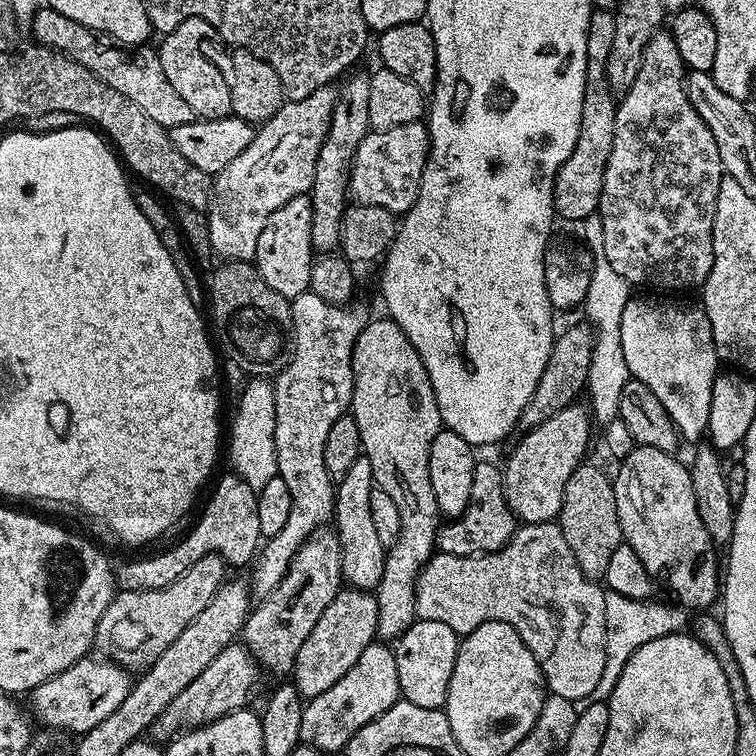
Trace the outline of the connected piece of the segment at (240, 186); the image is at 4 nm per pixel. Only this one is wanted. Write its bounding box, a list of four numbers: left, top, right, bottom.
[206,86,337,261]

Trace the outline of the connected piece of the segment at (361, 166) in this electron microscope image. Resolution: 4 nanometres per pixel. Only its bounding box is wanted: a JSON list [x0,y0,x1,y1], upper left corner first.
[348,123,428,214]

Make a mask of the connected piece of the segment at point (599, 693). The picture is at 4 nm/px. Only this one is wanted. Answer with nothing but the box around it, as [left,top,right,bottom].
[572,590,690,714]

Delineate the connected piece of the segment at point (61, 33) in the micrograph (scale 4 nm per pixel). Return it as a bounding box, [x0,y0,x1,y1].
[31,6,193,129]

